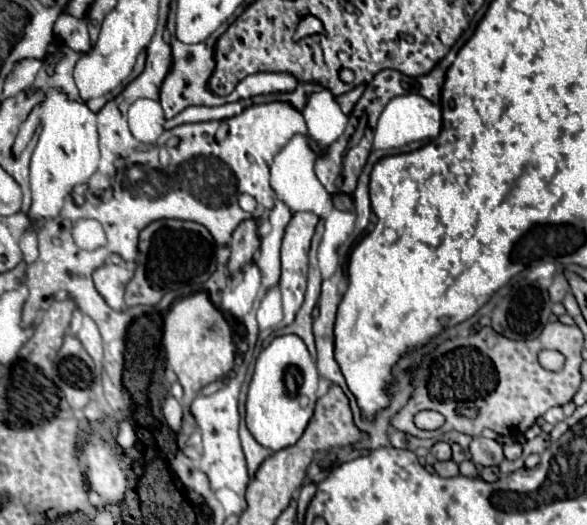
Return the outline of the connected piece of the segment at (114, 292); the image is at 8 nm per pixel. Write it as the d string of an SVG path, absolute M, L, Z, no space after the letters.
M105 264L93 272L93 284L95 284L97 292L101 294L101 298L113 310L123 310L123 306L125 306L123 292L125 292L125 286L131 280L131 276L133 276L133 272L123 266Z

